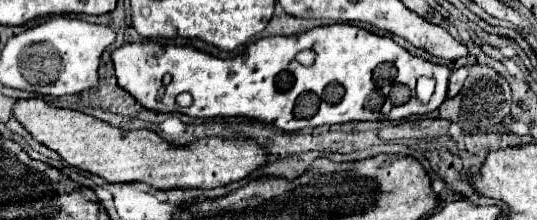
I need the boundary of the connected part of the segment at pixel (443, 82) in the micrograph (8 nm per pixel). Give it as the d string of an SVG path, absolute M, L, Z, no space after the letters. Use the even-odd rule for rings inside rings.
M352 24L320 26L296 36L266 36L252 42L242 54L224 60L192 46L134 42L116 48L112 52L112 62L118 86L130 92L148 110L184 112L196 118L248 116L274 124L286 132L322 124L402 120L412 114L426 114L444 102L450 78L448 66L412 56L392 38L376 36ZM302 50L312 50L316 54L314 64L304 66L296 60L296 54ZM420 76L432 76L436 82L430 102L422 104L414 92L410 98L408 86L396 86L392 92L394 102L406 104L396 106L390 102L392 80L394 84L416 84ZM182 92L192 96L192 104L186 108L180 108L176 102L176 96Z

